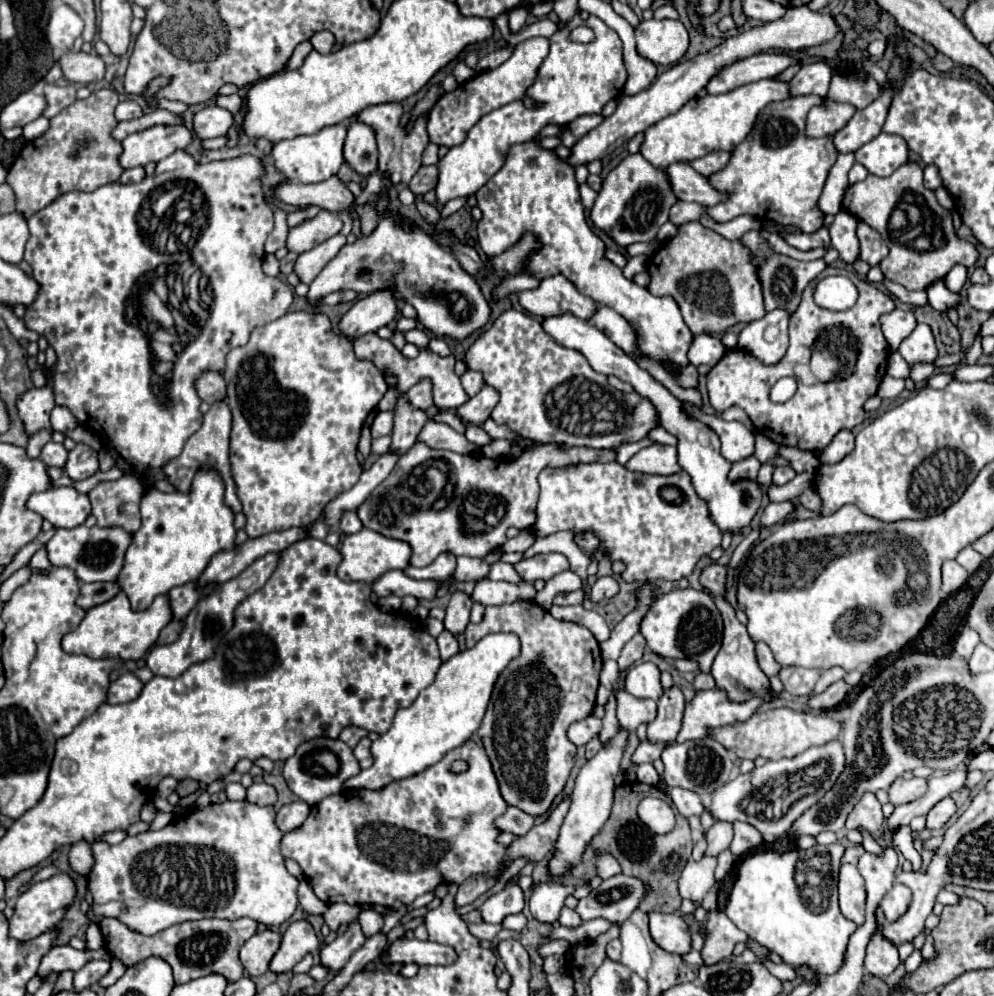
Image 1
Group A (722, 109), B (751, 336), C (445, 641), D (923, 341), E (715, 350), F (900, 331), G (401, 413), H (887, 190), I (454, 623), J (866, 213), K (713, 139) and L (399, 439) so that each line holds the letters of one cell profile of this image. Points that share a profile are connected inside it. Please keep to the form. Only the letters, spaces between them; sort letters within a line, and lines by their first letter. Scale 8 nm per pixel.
A K
B
C
D
E
F
G L
H J
I

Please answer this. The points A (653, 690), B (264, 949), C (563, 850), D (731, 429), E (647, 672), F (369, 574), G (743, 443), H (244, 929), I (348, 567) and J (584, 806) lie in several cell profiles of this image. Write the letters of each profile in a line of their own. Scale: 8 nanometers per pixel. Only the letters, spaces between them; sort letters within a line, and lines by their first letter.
A E
B
C J
D G
F I
H

